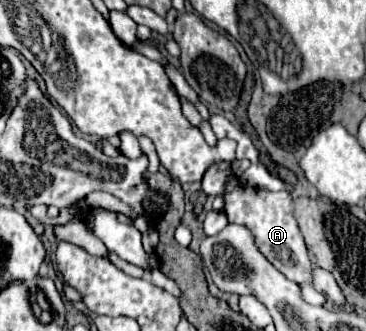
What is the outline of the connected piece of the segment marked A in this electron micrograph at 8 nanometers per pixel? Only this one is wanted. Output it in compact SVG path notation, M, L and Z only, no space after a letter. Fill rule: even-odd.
M233 179L225 187L223 195L225 195L225 213L229 223L239 223L251 229L251 233L255 235L257 247L273 263L277 271L281 271L287 279L293 279L299 285L313 281L313 263L309 259L303 235L293 215L293 201L289 197L289 191L271 193L265 189L245 187L237 179Z

